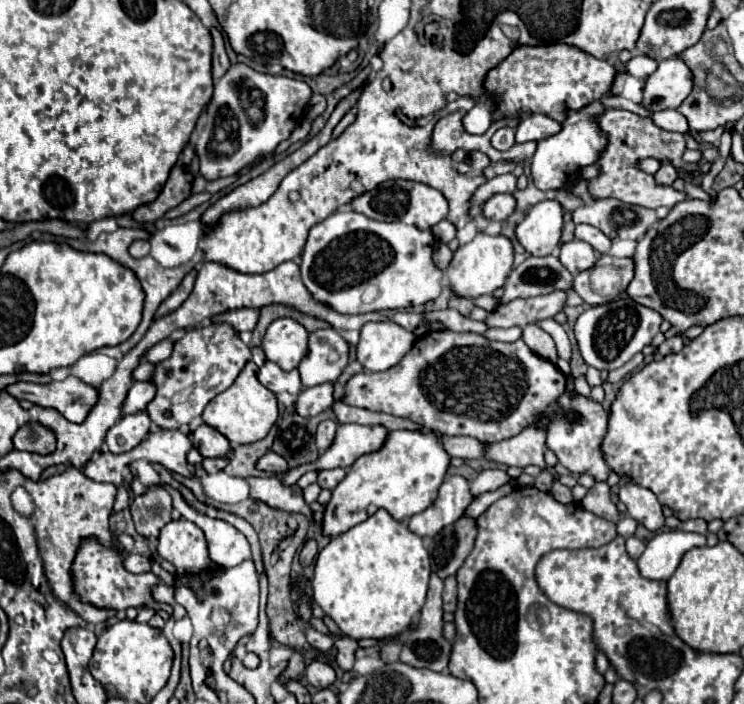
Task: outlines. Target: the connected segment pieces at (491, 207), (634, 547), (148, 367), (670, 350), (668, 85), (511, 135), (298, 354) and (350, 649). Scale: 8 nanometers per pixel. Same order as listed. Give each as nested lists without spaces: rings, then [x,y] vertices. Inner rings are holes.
[[[495,194],[493,198],[489,198],[483,206],[483,216],[487,216],[489,220],[495,222],[503,222],[509,218],[509,214],[515,210],[515,198],[513,194]]]
[[[631,536],[631,538],[625,540],[625,548],[627,548],[627,554],[629,554],[633,560],[639,560],[639,556],[641,556],[643,550],[645,550],[645,544],[643,544],[639,538]]]
[[[141,360],[139,366],[133,370],[135,380],[149,380],[153,376],[153,364],[147,360]]]
[[[671,336],[671,338],[667,338],[657,350],[659,350],[659,354],[667,356],[667,354],[675,354],[675,352],[679,352],[683,346],[685,346],[683,336]]]
[[[677,56],[659,62],[657,70],[647,78],[643,92],[643,106],[649,112],[679,108],[693,88],[693,74],[689,66]]]
[[[509,126],[499,128],[499,130],[493,134],[491,144],[493,144],[497,150],[509,150],[509,148],[515,144],[515,130],[509,128]]]
[[[277,318],[265,332],[263,352],[269,362],[275,362],[283,370],[293,370],[309,354],[309,332],[293,318]]]
[[[335,636],[335,648],[337,648],[337,664],[343,672],[351,672],[353,670],[353,662],[355,662],[355,650],[357,650],[357,642],[349,636]]]

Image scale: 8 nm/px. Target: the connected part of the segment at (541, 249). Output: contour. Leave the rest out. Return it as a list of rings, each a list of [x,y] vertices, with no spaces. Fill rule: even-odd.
[[[557,200],[535,204],[517,226],[517,238],[531,256],[549,256],[561,240],[563,208]]]

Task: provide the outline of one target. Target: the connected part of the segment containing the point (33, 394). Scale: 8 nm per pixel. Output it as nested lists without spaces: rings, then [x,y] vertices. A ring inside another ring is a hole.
[[[67,376],[61,382],[51,384],[31,384],[13,382],[5,388],[17,400],[29,400],[39,406],[59,410],[71,422],[83,422],[91,406],[97,402],[97,390],[91,384],[81,382],[75,376]]]

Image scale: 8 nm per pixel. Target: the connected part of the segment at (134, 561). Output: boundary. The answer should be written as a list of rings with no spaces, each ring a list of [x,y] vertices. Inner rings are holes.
[[[127,552],[125,554],[125,568],[133,574],[141,574],[141,572],[151,572],[151,558],[145,556],[137,556]]]

